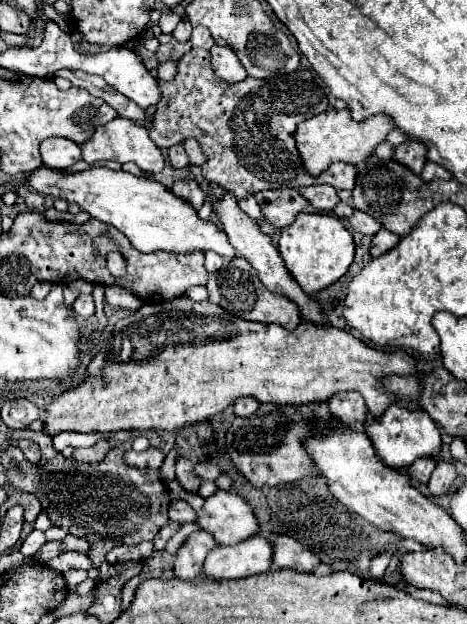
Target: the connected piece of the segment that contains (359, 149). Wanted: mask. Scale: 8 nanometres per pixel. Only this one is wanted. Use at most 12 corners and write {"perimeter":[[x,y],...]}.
{"perimeter":[[349,110],[303,120],[295,144],[319,176],[333,162],[359,164],[395,126]]}

